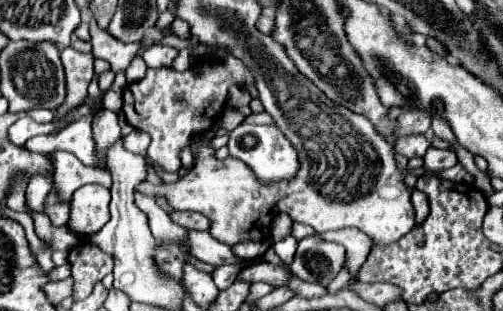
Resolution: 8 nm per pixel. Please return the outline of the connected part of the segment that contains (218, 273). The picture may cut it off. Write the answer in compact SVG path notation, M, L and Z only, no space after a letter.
M221 265L221 267L217 267L213 271L213 281L223 291L223 289L227 289L227 287L233 285L233 281L235 281L235 277L237 277L239 271L241 271L239 265Z

